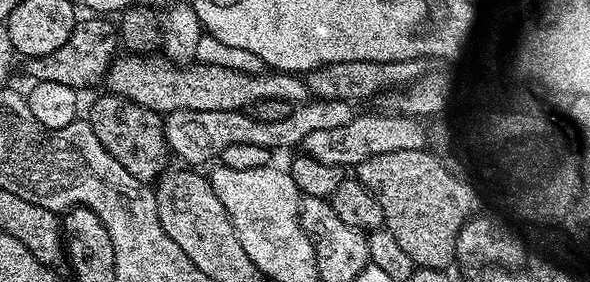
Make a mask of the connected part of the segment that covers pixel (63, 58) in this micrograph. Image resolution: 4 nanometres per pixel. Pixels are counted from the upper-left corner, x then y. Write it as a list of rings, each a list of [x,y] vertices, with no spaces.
[[[104,17],[81,18],[70,33],[66,45],[62,49],[54,49],[54,53],[46,53],[46,57],[28,59],[29,80],[58,81],[58,85],[70,85],[77,89],[99,84],[108,73],[108,67],[118,55],[118,31],[107,23]]]

